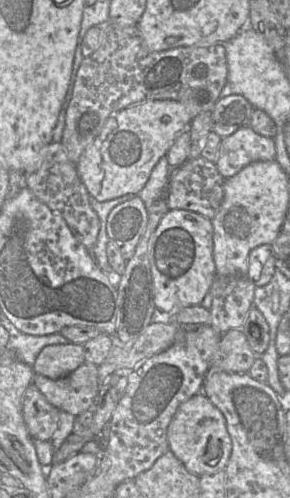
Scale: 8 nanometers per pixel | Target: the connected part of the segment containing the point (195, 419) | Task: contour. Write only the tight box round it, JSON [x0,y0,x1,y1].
[167,392,232,477]

